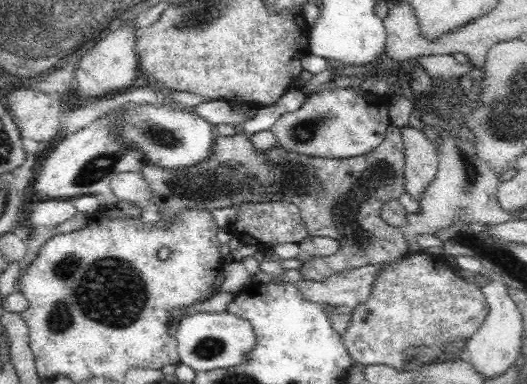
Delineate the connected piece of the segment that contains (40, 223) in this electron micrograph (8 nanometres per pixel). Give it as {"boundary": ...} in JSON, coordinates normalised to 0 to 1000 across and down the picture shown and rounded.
{"boundary":[[[87,521],[87,526],[76,526],[65,552],[57,552],[55,586],[63,596],[99,594],[133,573],[144,557],[150,555],[140,544],[137,526]]]}

